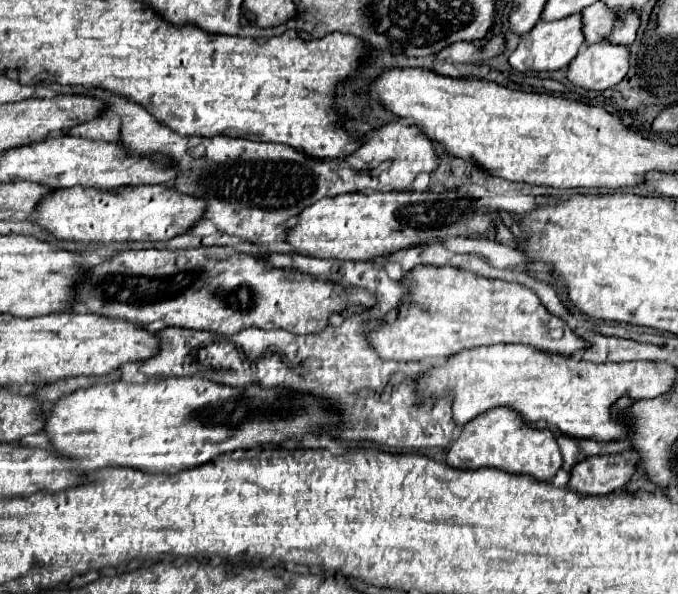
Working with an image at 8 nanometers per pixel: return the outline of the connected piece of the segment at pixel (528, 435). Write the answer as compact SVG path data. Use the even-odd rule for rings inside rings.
M497 407L463 425L459 439L445 451L445 463L455 469L495 467L515 475L531 475L537 481L549 481L561 467L561 453L551 431L531 429L515 411Z

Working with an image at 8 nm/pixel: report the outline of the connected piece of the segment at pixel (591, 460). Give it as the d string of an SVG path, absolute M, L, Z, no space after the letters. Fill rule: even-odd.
M633 451L615 455L593 455L573 465L567 487L579 495L607 495L621 489L635 473L637 455Z

